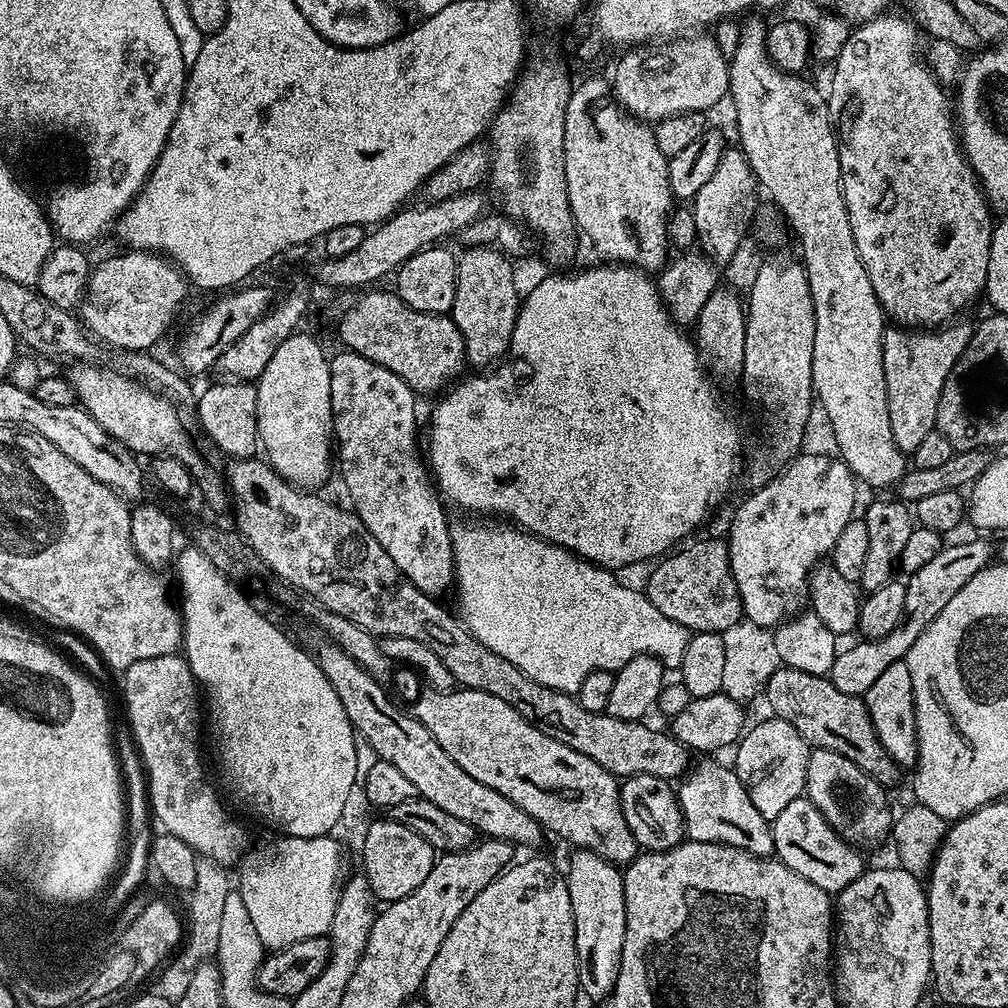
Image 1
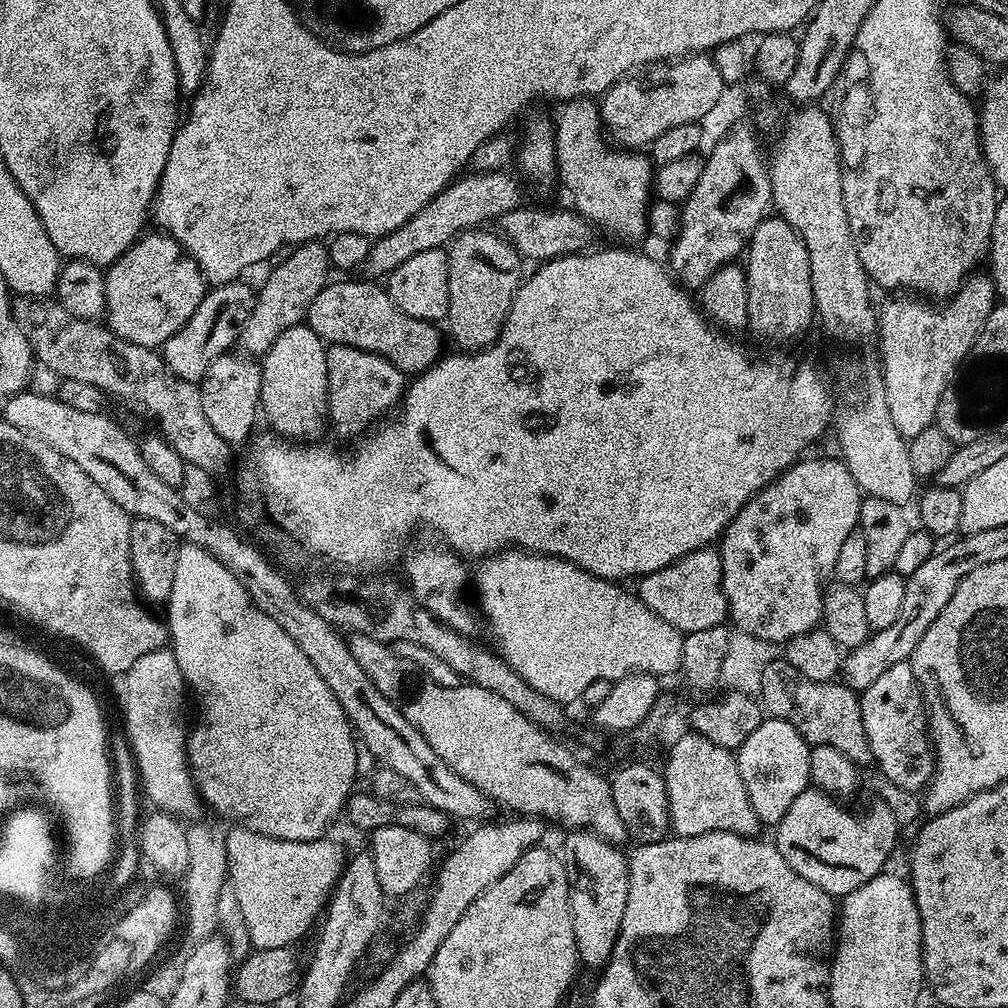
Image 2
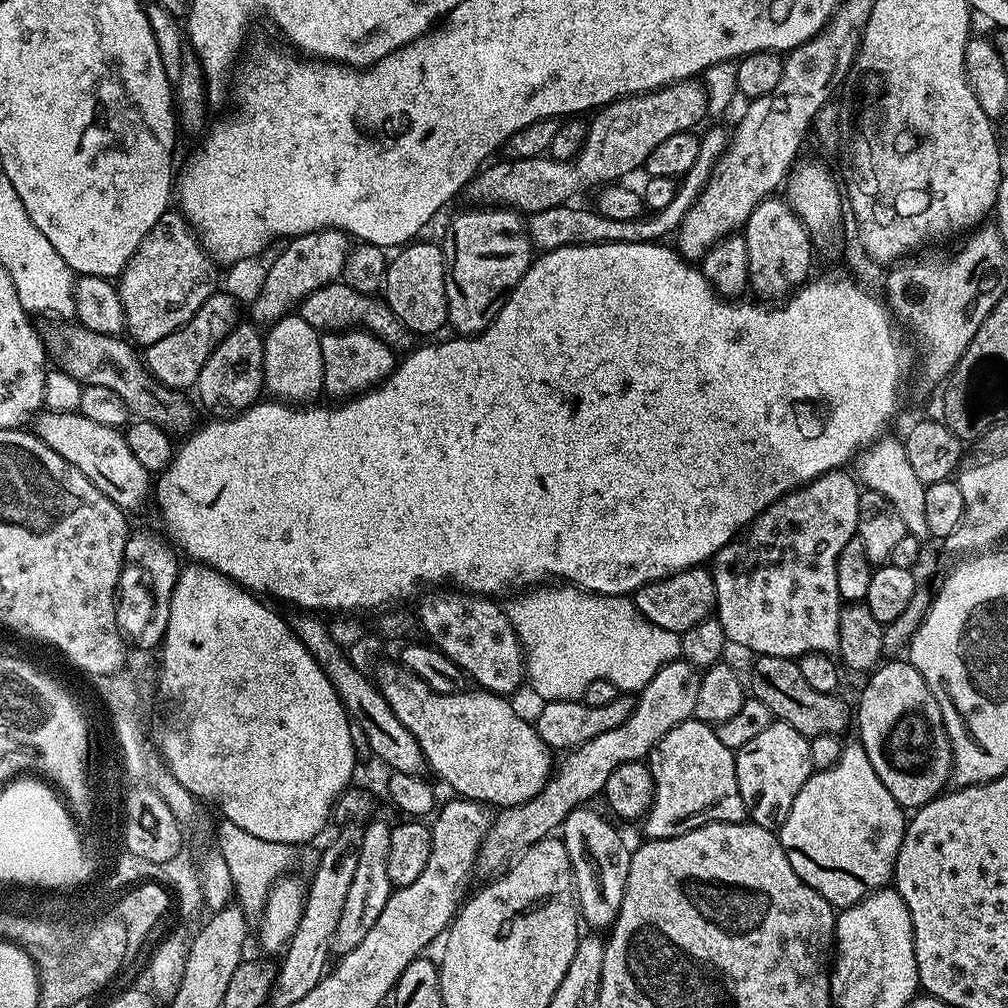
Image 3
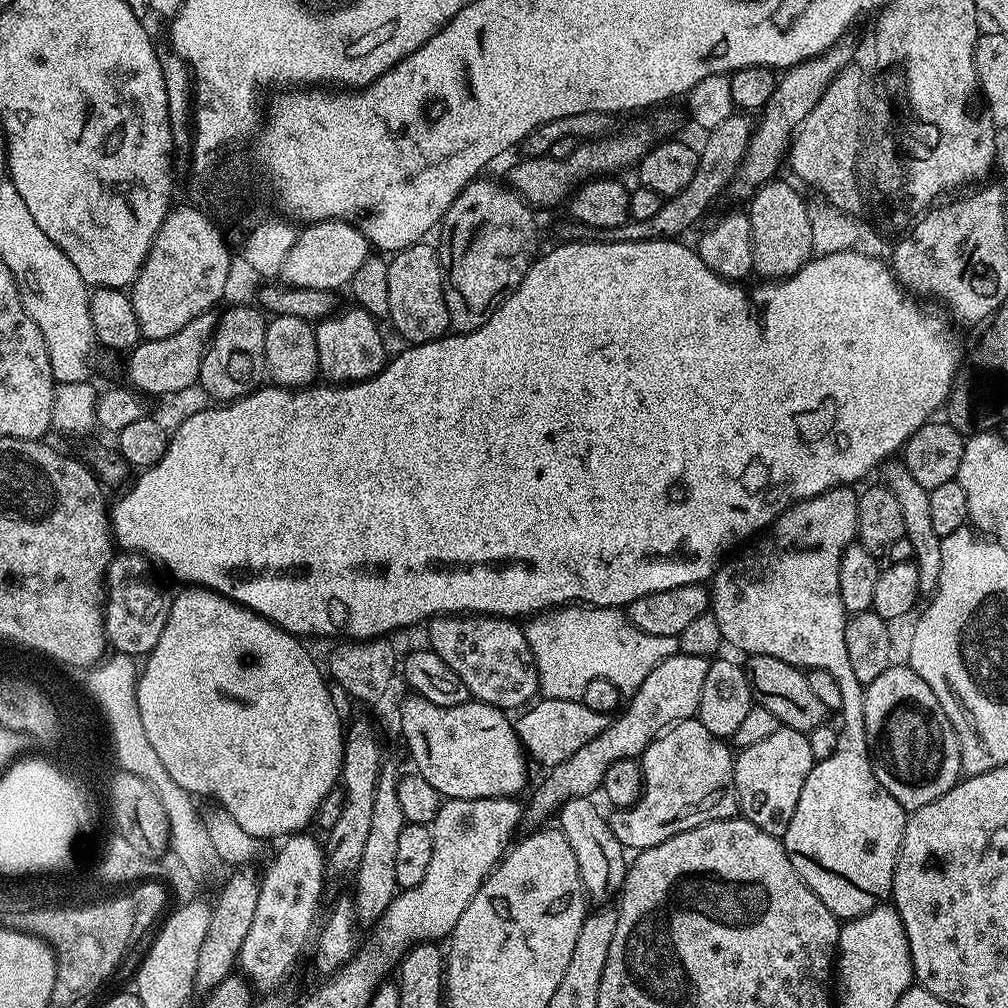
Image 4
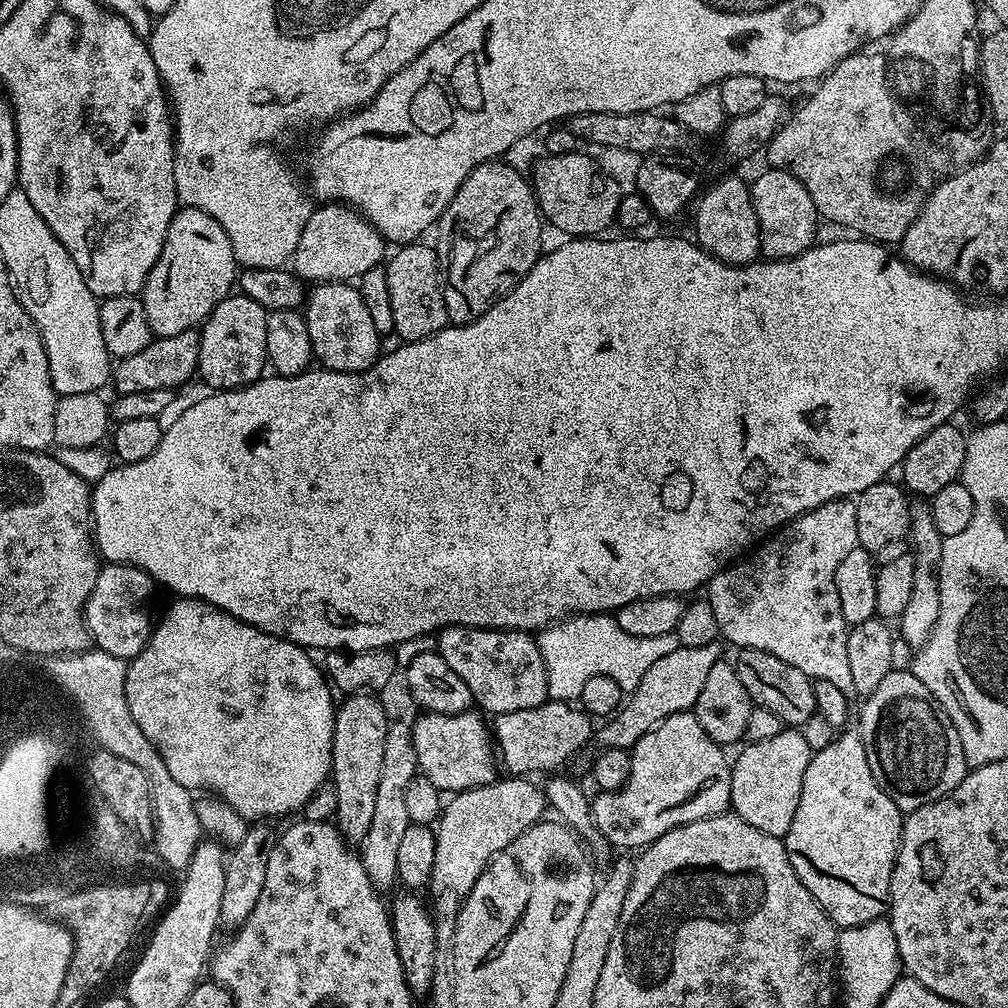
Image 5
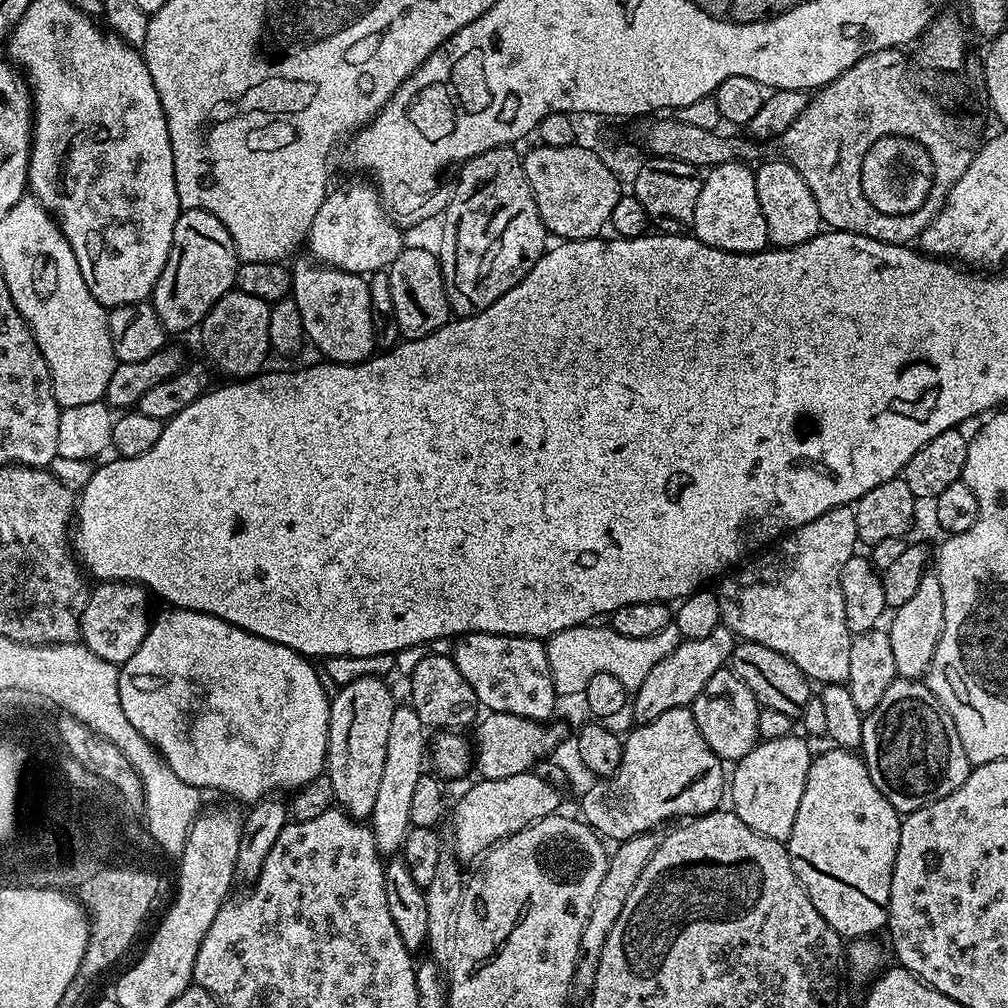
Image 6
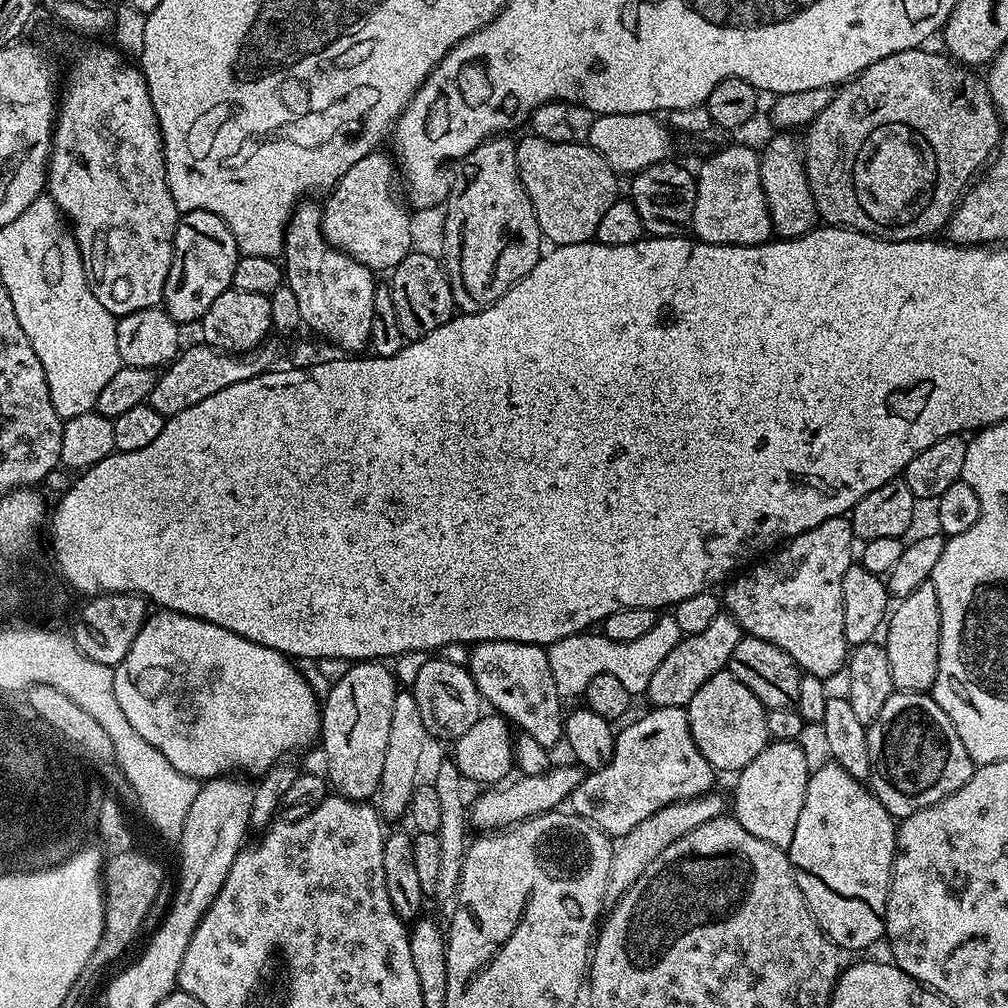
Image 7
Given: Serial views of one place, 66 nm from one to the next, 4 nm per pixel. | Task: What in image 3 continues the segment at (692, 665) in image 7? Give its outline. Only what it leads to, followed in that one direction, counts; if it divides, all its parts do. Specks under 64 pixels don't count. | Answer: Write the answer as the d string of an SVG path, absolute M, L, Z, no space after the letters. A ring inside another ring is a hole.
M671 660L639 690L632 714L622 726L614 726L614 730L606 730L606 734L598 734L598 738L590 738L590 742L571 749L561 764L559 761L558 771L549 779L548 785L533 800L515 804L513 808L500 808L496 821L493 824L491 821L480 843L478 866L480 862L481 870L495 873L505 862L534 846L534 842L549 839L555 833L552 831L555 828L557 831L575 808L587 805L591 801L588 799L603 793L610 774L614 774L618 766L643 761L669 730L684 720L693 719L701 677L687 660Z

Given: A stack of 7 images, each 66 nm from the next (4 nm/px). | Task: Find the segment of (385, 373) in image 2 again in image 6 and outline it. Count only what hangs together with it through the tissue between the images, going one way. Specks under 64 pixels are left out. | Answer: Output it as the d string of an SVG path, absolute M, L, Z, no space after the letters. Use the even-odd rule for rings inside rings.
M312 266L292 272L291 295L302 314L302 326L309 345L321 352L325 361L333 364L362 364L373 355L372 347L376 344L376 330L372 327L374 313L372 299L368 293L368 280L354 272L341 272L337 268Z

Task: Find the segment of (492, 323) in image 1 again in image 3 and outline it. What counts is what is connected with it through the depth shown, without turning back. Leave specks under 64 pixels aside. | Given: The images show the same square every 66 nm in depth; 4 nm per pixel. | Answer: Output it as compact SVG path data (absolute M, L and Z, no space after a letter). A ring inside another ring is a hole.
M486 210L490 212L466 212L458 217L452 224L452 252L450 248L450 263L448 265L448 281L446 282L446 298L448 299L448 319L451 327L456 327L461 337L467 338L477 335L488 328L493 322L496 315L502 310L502 306L508 301L508 296L518 286L520 279L525 276L528 269L532 267L534 259L534 249L532 241L528 239L526 230L521 217L512 210Z

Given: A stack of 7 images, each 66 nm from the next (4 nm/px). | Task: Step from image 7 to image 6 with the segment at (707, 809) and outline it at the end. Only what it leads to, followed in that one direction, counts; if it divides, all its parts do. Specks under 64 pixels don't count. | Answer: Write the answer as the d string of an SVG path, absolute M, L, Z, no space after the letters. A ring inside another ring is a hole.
M652 834L635 836L630 840L619 841L608 857L608 869L598 885L598 894L594 894L594 902L590 906L590 914L586 918L586 926L580 939L580 953L576 958L576 969L572 974L573 989L584 994L591 993L594 978L598 978L598 962L602 958L602 946L606 946L606 938L610 938L610 930L614 930L614 922L618 922L618 914L622 914L622 906L626 906L626 898L630 898L630 890L634 890L634 882L638 882L638 874L646 862L654 854L658 843Z

